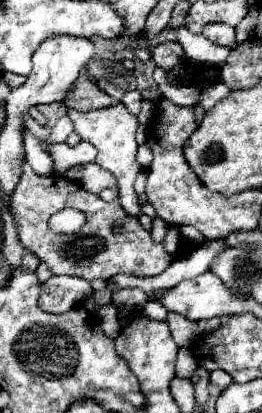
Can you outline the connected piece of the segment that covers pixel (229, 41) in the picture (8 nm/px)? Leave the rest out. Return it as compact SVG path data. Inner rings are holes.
M214 22L212 26L204 26L204 36L218 46L232 46L232 48L238 46L232 26L224 26L224 24Z

